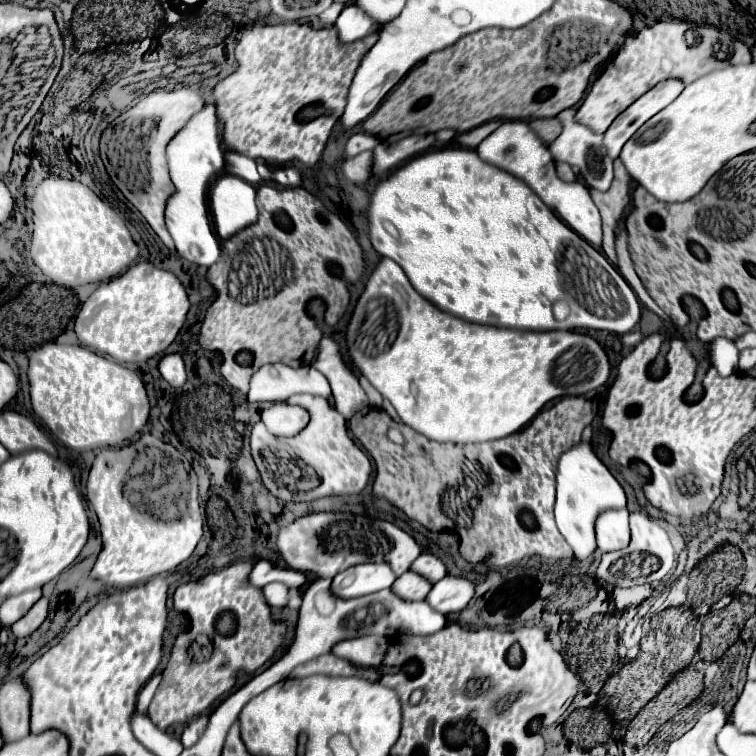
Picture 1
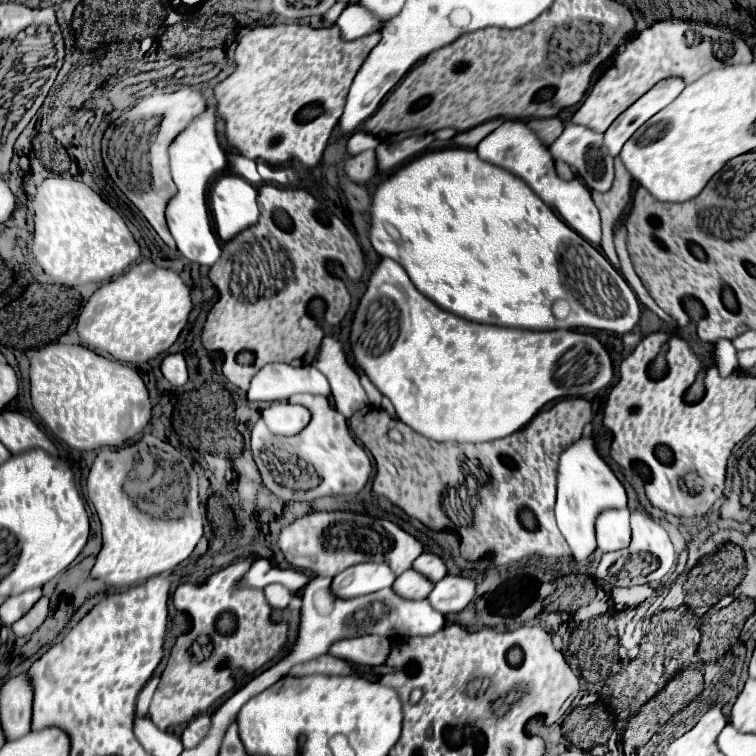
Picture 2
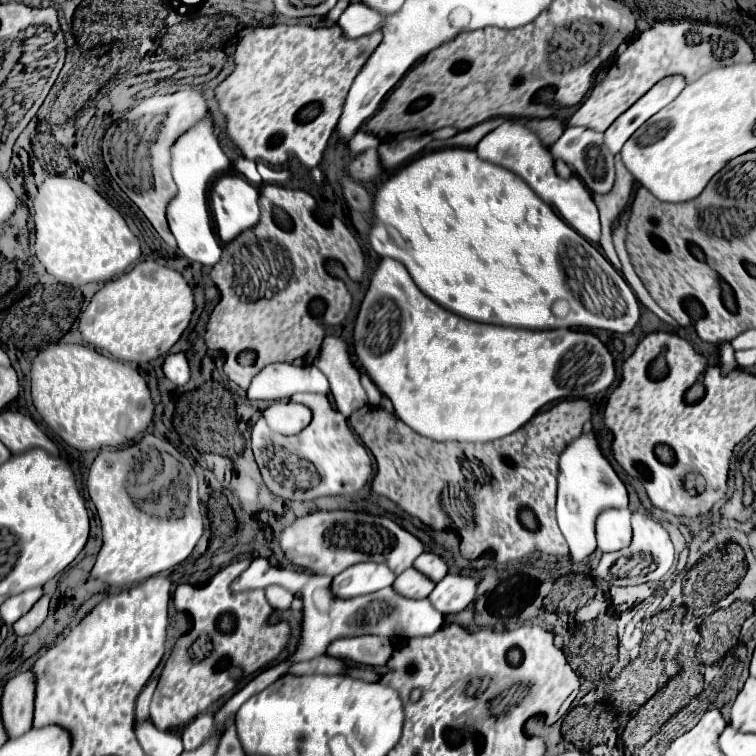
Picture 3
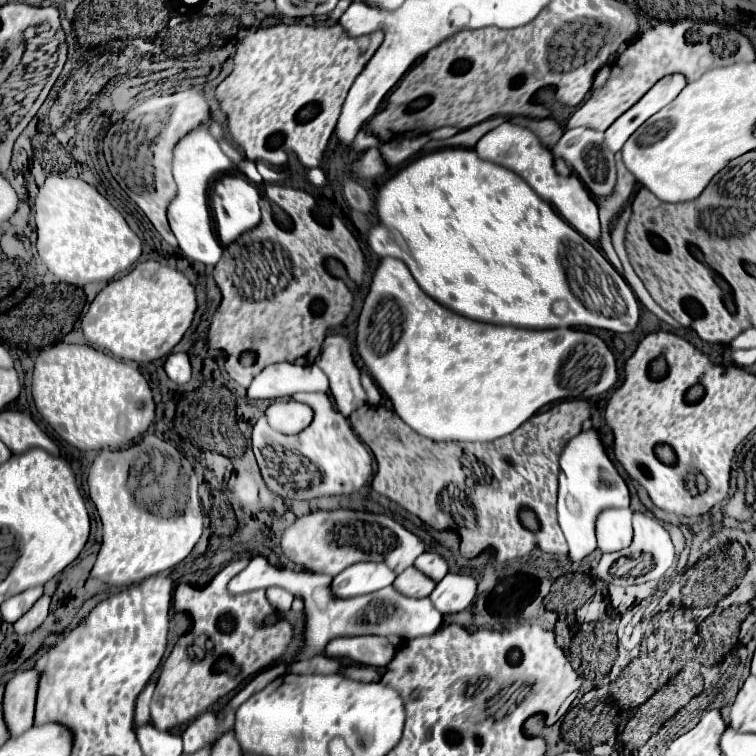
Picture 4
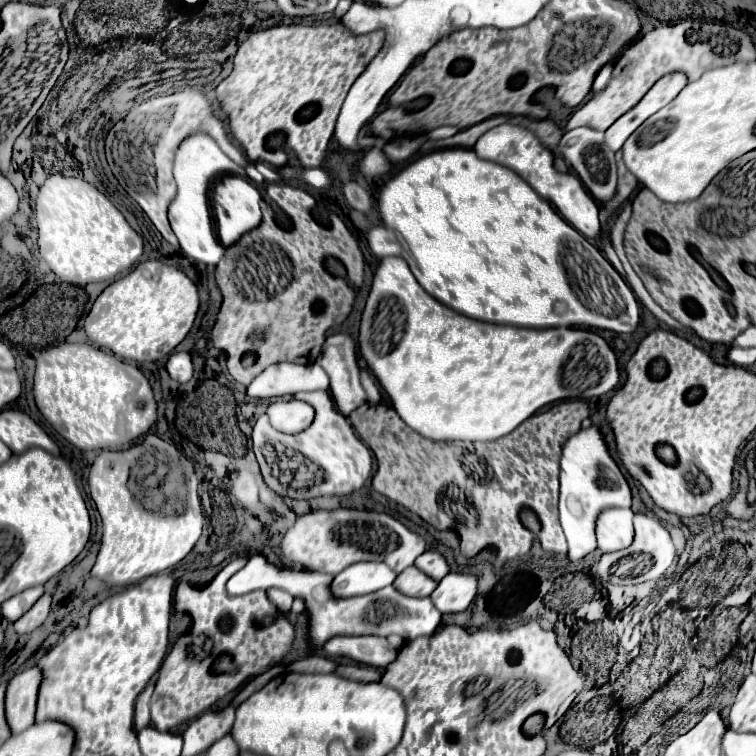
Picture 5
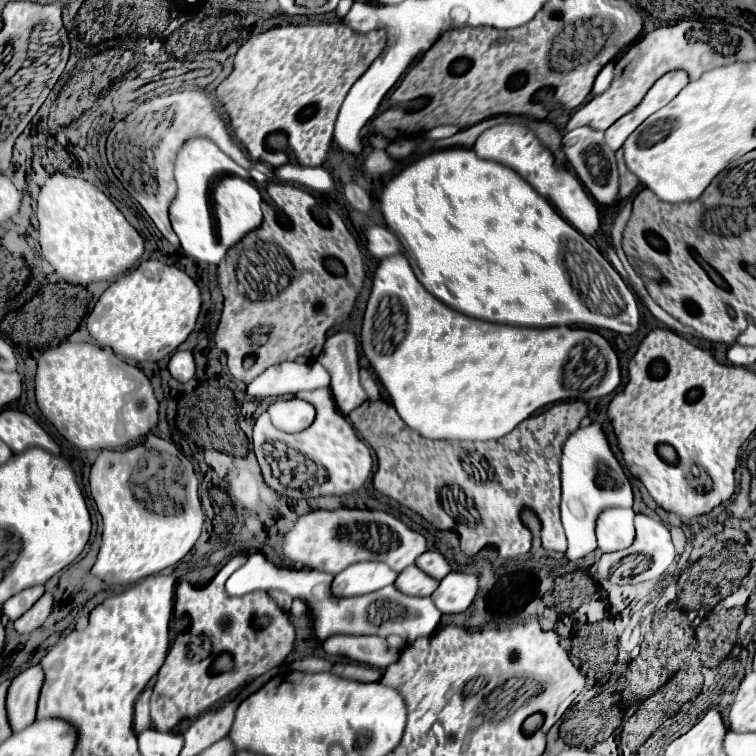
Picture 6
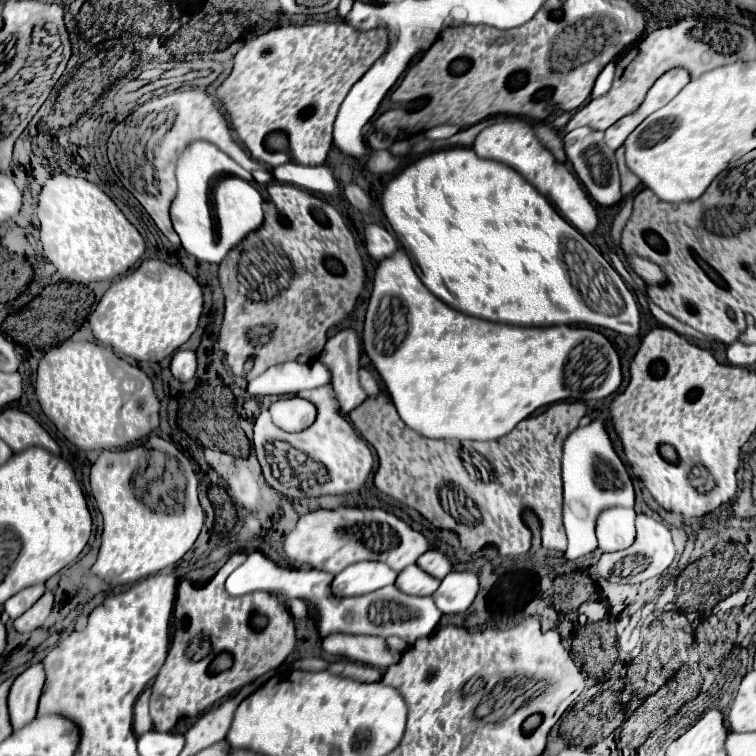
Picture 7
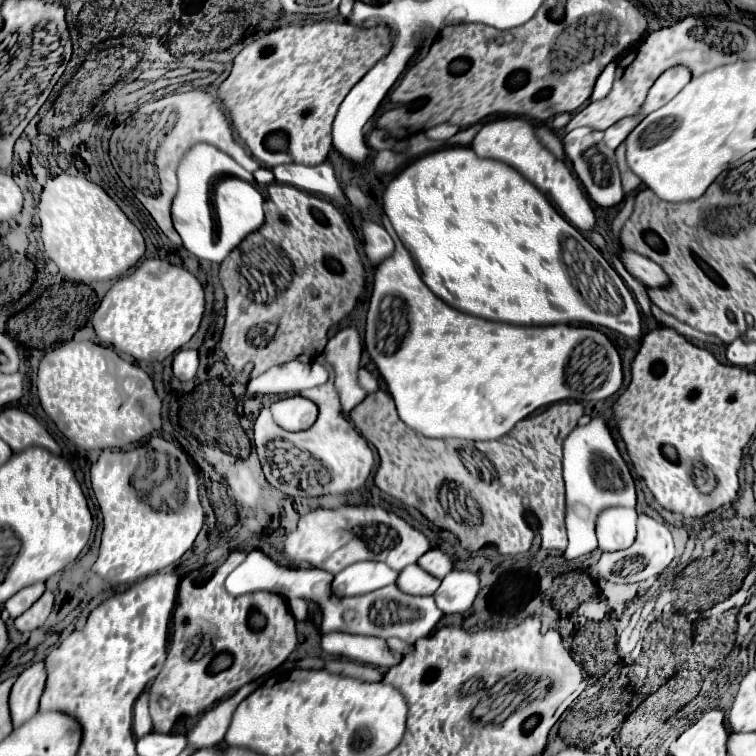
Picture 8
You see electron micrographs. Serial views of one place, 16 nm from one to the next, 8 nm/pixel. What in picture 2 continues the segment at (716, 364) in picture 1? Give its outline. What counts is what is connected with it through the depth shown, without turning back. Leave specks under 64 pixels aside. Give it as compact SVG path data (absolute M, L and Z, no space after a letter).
M716 340L712 344L712 364L718 368L720 376L728 376L736 370L736 352L730 340Z

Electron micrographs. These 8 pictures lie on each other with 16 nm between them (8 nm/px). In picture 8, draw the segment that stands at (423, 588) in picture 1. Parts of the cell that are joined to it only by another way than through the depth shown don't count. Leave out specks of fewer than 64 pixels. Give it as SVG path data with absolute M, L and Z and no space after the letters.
M418 564L406 566L398 580L396 586L404 592L404 594L412 594L412 596L424 596L424 594L434 594L436 588L440 586L440 580L430 576L428 572L424 572Z

